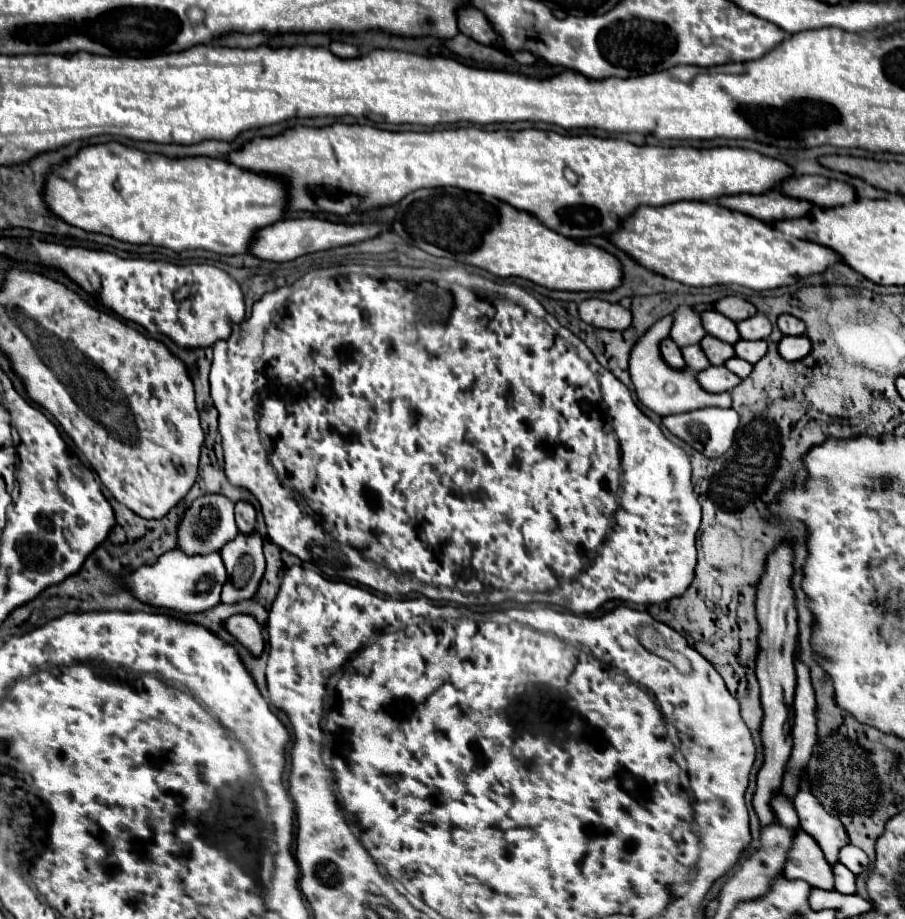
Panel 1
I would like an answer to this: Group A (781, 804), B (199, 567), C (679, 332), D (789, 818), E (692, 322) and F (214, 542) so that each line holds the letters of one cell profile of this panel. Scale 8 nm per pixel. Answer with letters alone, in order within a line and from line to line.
A D
B
C E
F

